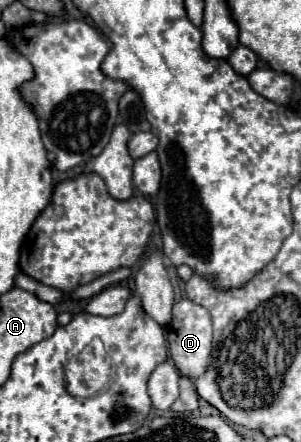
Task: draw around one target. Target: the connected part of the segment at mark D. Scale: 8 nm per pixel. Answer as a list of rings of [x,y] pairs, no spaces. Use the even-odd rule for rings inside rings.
[[[181,299],[179,303],[173,305],[173,321],[171,327],[167,329],[167,339],[169,339],[169,355],[173,357],[175,367],[179,369],[181,375],[195,379],[207,369],[207,361],[211,355],[211,315],[205,307],[193,303],[191,299]]]

